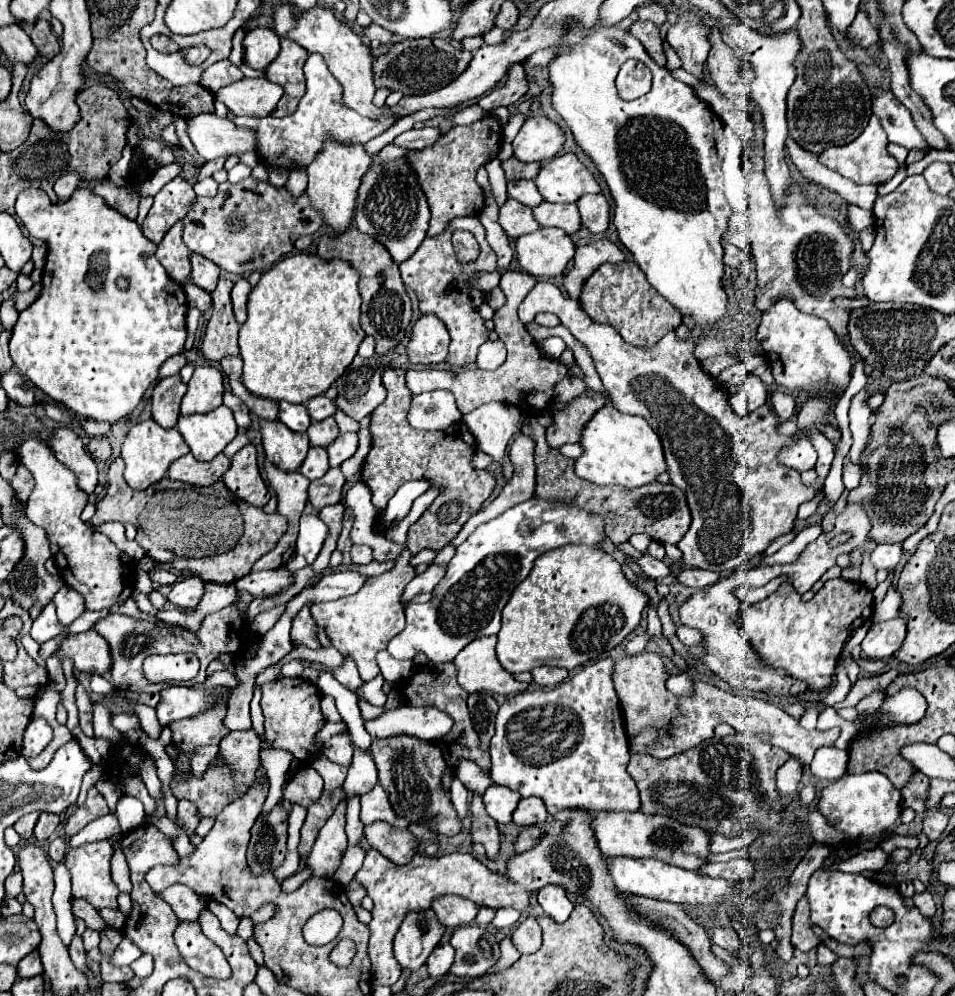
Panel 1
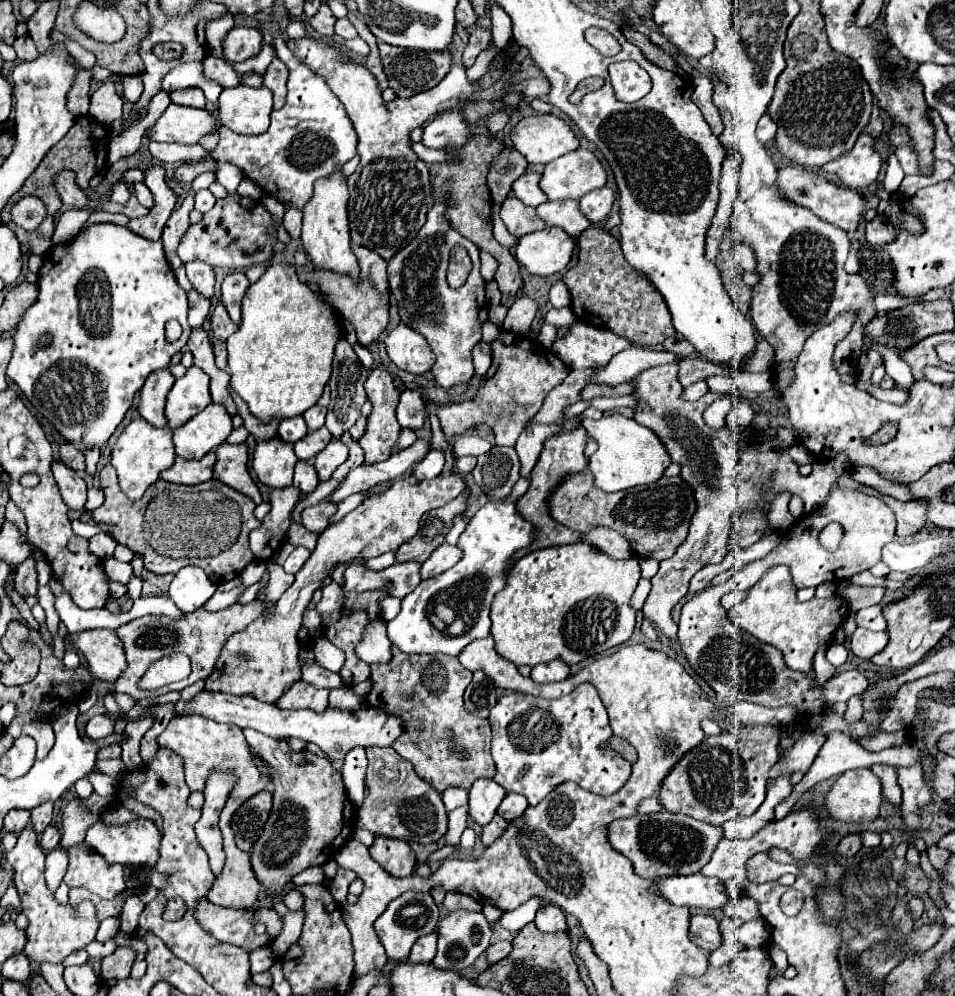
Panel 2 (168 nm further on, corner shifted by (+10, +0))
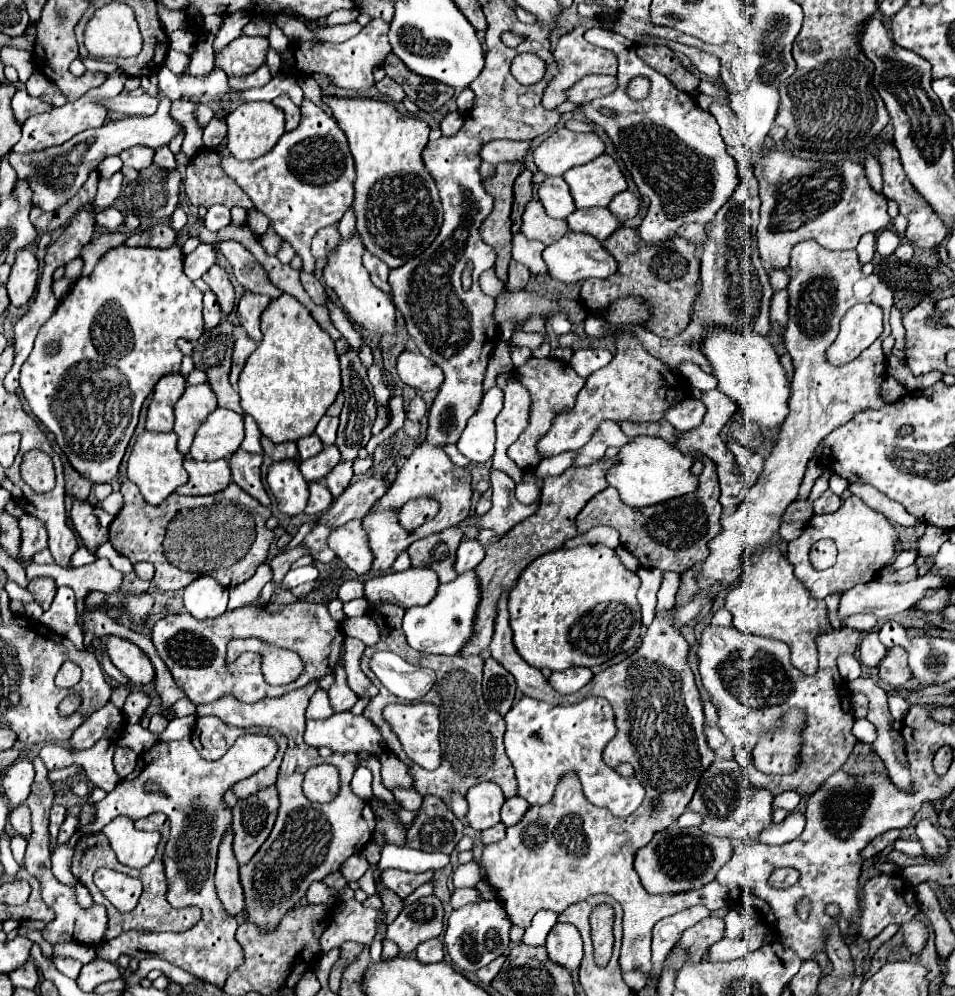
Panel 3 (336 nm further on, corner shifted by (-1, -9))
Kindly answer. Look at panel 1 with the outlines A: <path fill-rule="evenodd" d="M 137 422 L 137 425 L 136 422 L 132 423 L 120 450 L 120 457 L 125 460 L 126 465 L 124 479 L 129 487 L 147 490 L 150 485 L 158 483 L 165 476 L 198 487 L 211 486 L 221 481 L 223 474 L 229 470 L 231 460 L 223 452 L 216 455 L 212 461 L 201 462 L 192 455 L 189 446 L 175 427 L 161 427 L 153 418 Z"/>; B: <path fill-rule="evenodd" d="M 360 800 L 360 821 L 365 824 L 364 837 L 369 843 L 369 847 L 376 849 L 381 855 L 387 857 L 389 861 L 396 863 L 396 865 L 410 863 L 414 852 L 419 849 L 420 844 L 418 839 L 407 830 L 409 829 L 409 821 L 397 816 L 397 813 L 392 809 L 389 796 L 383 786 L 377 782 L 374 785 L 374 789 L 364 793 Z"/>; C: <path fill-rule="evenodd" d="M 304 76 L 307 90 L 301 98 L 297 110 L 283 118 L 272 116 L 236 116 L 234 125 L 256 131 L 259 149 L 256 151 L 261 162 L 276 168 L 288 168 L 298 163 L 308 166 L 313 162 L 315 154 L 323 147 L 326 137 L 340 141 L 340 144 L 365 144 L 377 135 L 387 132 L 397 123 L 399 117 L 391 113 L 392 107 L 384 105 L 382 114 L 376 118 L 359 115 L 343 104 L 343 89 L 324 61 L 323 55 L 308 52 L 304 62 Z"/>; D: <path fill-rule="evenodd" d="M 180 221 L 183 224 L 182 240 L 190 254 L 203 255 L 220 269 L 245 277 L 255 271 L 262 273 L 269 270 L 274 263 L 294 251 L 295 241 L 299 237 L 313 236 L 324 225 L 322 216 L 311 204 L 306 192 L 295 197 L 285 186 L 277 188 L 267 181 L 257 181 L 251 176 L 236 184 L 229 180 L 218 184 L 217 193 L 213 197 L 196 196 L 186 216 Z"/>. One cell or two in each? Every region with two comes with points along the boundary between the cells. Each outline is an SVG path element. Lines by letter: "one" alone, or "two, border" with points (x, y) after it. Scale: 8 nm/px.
A: two, border (190, 452), (177, 458), (168, 467), (166, 475)
B: two, border (365, 824), (379, 819), (385, 820), (396, 828), (406, 830)
C: one
D: one

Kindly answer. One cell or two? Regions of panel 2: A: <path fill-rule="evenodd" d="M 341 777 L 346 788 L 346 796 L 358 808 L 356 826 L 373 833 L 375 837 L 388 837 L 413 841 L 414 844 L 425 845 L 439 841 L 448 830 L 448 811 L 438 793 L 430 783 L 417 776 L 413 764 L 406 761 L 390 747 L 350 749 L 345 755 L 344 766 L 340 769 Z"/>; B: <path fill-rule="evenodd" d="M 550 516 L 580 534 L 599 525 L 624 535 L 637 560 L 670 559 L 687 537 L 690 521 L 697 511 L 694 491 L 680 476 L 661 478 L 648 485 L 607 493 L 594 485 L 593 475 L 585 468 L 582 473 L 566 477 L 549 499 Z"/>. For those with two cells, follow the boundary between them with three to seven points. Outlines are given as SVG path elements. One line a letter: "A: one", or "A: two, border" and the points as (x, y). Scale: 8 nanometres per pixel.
A: two, border (365, 749), (367, 760), (364, 781), (366, 793), (358, 808)
B: one

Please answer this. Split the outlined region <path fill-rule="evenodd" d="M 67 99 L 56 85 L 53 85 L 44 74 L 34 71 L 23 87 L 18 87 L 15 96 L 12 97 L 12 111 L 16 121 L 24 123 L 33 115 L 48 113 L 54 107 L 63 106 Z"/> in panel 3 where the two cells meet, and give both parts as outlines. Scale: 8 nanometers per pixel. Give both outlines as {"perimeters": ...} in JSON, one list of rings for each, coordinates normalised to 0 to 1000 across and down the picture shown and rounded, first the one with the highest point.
{"perimeters":[[[[36,71],[28,81],[24,82],[24,87],[34,97],[43,97],[58,107],[66,106],[70,103],[70,99],[59,85],[55,85],[46,74]]],[[[19,87],[12,105],[19,123],[25,123],[31,116],[50,113],[58,107],[46,98],[31,96],[25,87]]]]}

